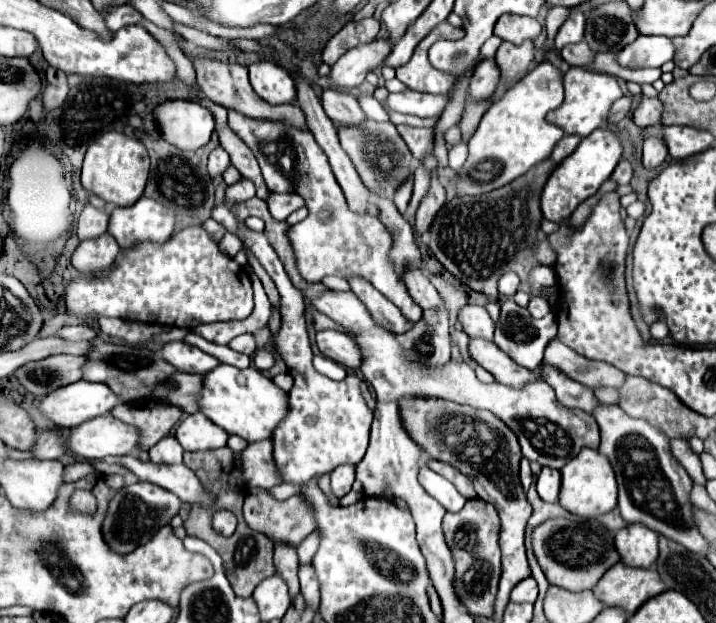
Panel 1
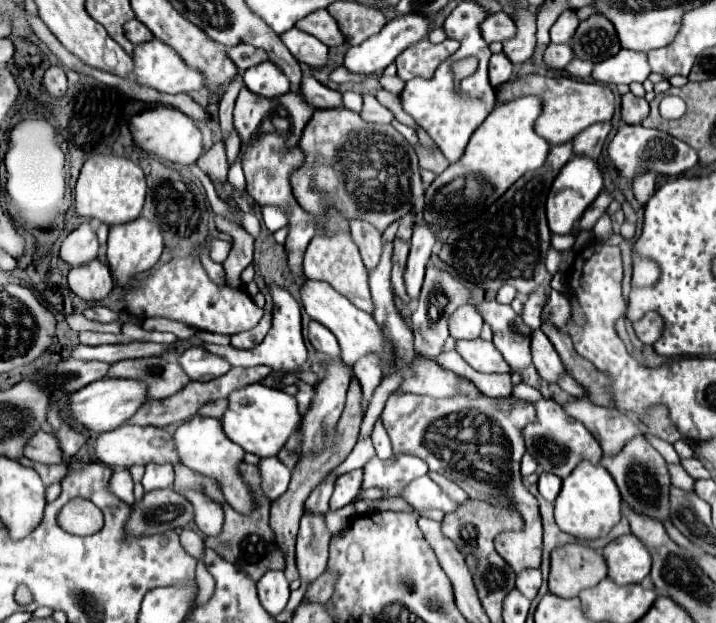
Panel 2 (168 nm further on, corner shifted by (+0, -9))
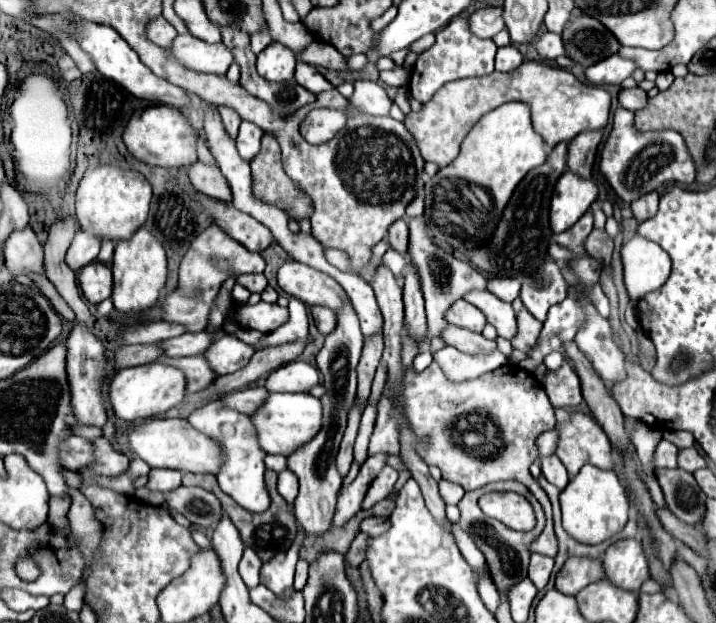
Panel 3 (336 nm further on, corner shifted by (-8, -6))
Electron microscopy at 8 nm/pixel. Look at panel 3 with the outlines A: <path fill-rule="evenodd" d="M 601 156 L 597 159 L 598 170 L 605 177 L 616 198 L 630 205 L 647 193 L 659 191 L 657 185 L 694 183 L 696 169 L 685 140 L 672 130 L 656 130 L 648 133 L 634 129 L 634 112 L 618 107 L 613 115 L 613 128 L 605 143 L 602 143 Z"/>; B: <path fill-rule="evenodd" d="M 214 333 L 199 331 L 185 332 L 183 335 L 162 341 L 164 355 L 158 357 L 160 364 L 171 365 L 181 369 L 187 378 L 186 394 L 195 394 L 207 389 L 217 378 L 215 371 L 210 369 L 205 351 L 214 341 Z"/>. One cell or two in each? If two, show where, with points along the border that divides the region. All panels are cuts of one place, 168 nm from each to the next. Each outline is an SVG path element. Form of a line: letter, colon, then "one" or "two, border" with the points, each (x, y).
A: one
B: two, border (203, 354), (177, 357), (164, 355)

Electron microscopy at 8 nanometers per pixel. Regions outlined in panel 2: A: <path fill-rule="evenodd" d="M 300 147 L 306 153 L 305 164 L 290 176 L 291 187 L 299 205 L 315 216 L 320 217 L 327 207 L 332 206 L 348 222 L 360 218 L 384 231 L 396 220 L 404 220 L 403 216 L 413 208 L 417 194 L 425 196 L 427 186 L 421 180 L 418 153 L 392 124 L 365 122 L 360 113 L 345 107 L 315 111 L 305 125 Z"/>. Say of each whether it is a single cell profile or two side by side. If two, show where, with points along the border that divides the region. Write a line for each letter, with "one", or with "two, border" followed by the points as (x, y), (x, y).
A: one

